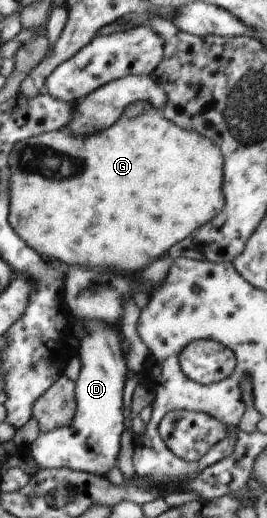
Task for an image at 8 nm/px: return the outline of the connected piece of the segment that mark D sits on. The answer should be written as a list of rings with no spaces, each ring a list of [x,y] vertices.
[[[106,321],[80,322],[86,334],[78,340],[76,353],[80,366],[74,382],[74,417],[66,427],[58,427],[48,433],[40,432],[34,443],[23,449],[23,453],[32,457],[38,470],[68,468],[105,477],[117,465],[120,433],[124,429],[122,389],[126,365],[118,347],[116,331],[106,327]]]

